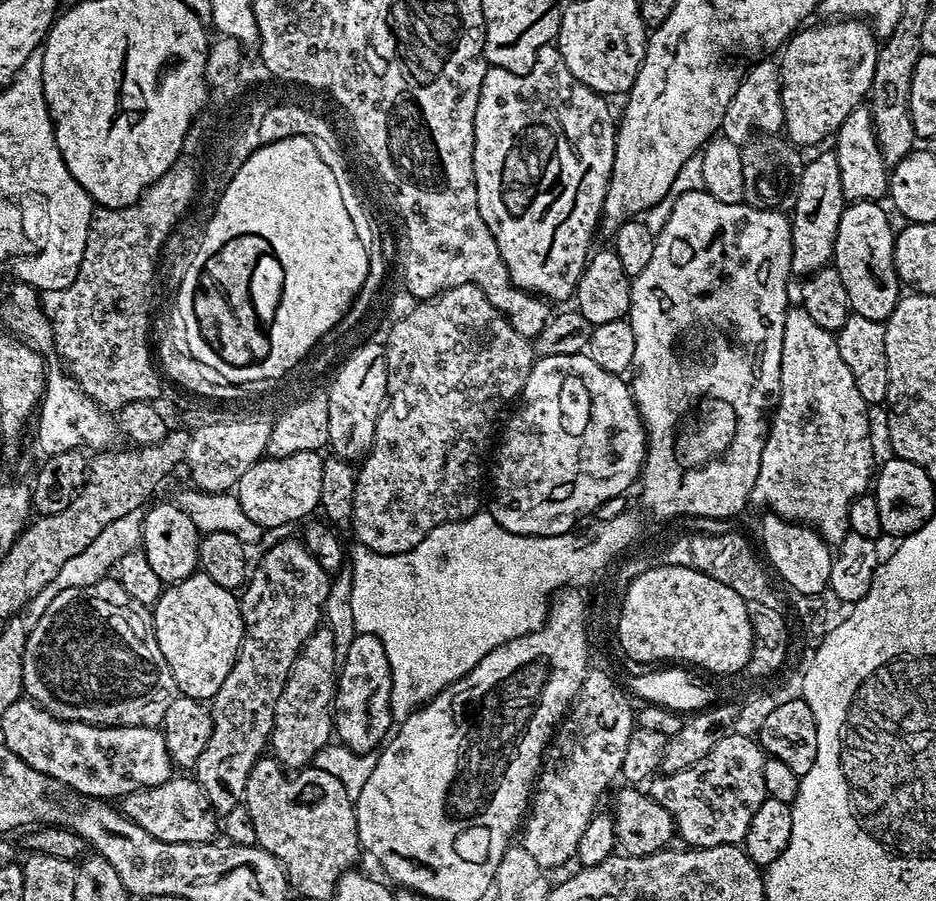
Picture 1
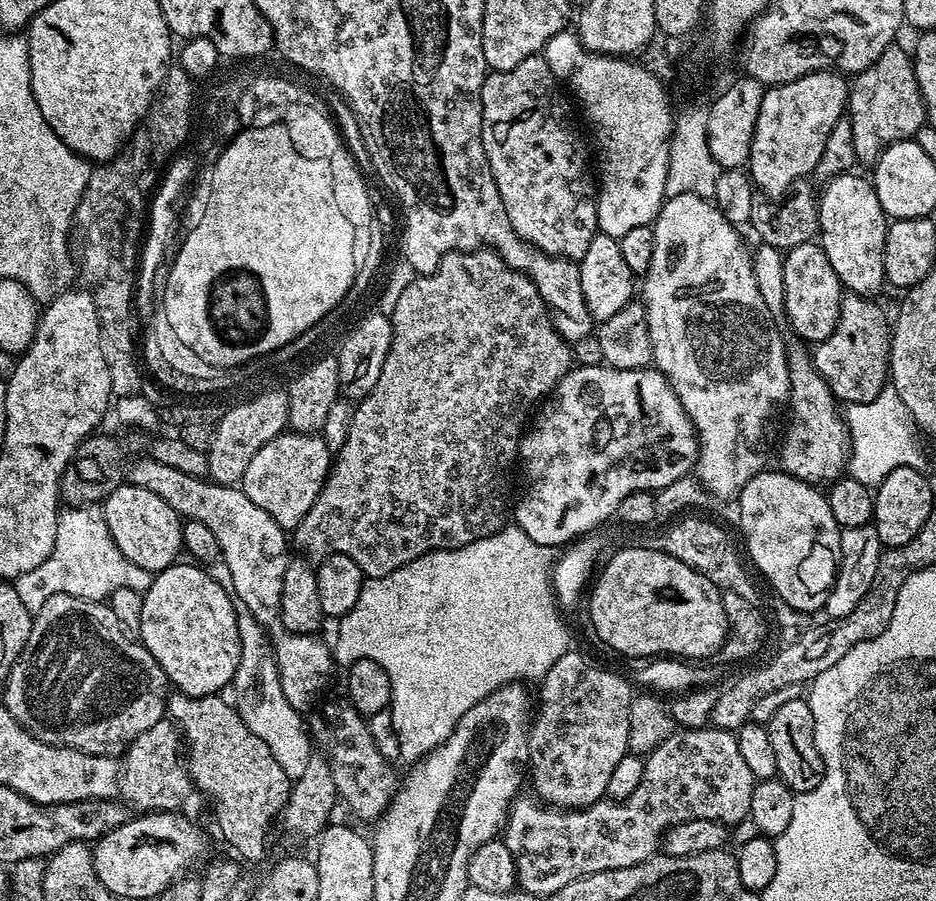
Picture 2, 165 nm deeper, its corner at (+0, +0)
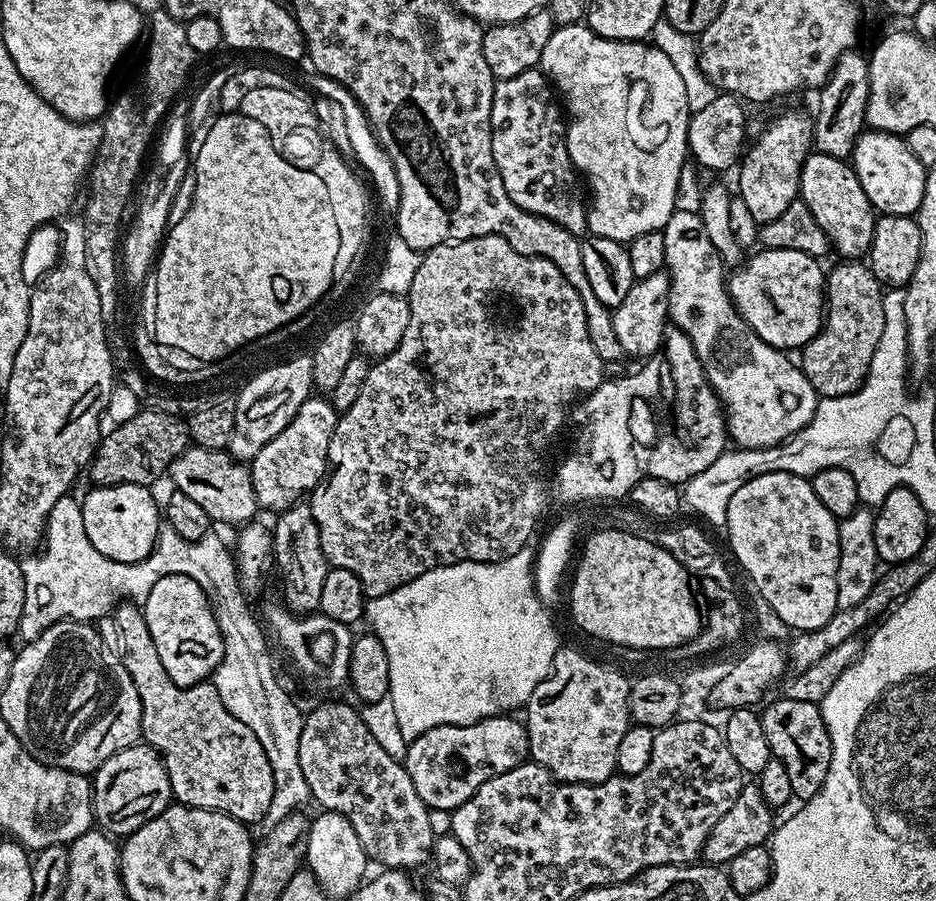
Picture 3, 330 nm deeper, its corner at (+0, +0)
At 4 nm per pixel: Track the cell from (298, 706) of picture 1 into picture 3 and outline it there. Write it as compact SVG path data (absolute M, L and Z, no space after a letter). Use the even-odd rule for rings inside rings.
M301 502L293 508L275 517L276 526L271 529L274 564L280 568L284 579L283 607L298 616L310 616L320 611L322 585L326 583L326 574L330 567L326 555L322 552L318 534L318 522L314 520L311 503Z

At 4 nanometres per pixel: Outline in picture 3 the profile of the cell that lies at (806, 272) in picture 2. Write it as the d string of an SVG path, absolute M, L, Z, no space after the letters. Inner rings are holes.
M761 247L759 251L760 253L757 256L749 255L744 263L727 277L728 294L731 296L733 302L736 303L736 309L740 312L741 318L756 331L758 338L762 338L762 342L766 342L770 346L781 350L789 350L788 348L796 348L795 350L803 349L805 344L810 343L817 336L821 326L824 324L824 314L826 311L825 269L820 269L821 261L817 257L811 256L810 254L802 254L802 250L774 250L773 248Z

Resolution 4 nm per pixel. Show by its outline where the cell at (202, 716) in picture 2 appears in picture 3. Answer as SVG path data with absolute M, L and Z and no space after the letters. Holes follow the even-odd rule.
M121 602L116 605L114 615L120 631L124 665L130 678L134 678L134 686L138 686L138 698L142 698L140 735L143 743L160 753L164 759L173 801L187 808L209 808L212 812L233 816L235 820L249 826L255 825L255 820L263 821L270 810L270 798L274 798L274 772L270 770L262 742L258 742L258 734L254 734L246 722L238 722L238 718L226 710L222 698L218 698L218 690L210 682L189 688L180 688L173 682L158 658L158 650L154 650L144 610L139 603Z

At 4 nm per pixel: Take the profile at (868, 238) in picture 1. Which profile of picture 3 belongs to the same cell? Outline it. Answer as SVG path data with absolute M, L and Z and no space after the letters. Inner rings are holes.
M818 151L809 154L802 166L799 199L803 200L810 214L814 214L814 222L822 226L831 247L844 255L841 257L867 257L878 213L870 198L866 198L866 190L862 190L862 182L858 182L856 171L848 160L830 158Z

